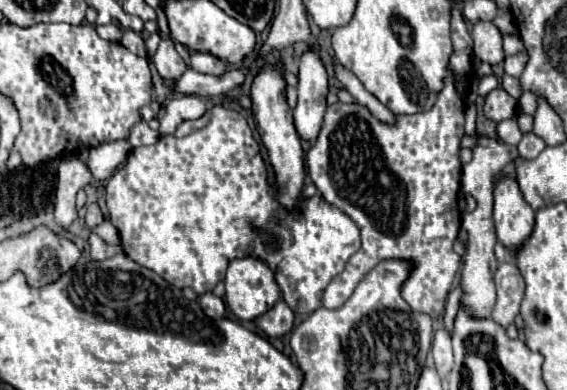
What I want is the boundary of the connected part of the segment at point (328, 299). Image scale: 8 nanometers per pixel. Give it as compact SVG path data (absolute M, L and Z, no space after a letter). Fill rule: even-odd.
M449 78L445 82L445 88L439 92L437 96L437 102L435 106L425 112L425 114L413 114L413 116L399 116L397 118L397 124L395 126L389 126L389 124L383 124L379 122L377 118L371 116L371 112L361 106L361 104L343 104L343 102L337 102L337 104L331 104L327 106L327 112L325 112L325 120L323 120L323 126L321 126L321 132L317 136L317 140L311 144L309 152L307 152L307 170L309 170L309 176L313 180L313 184L317 186L317 190L321 192L321 196L337 206L341 212L345 212L361 230L361 250L357 254L353 254L345 266L345 270L341 274L337 274L331 284L327 286L325 294L323 294L323 306L325 308L337 308L337 306L343 306L345 300L353 294L355 286L363 280L363 276L373 270L373 266L377 266L379 262L383 260L407 260L411 264L409 268L409 278L403 282L403 298L405 302L411 306L411 310L417 310L417 312L423 312L423 314L429 314L433 320L441 318L441 314L445 312L445 302L447 302L447 294L453 286L453 280L455 280L455 274L459 272L461 268L461 256L455 254L453 250L453 242L457 238L457 232L459 232L459 226L461 226L461 212L459 212L459 206L457 206L457 194L459 194L459 182L461 182L461 162L459 162L459 140L463 136L463 126L465 126L465 102L459 98L459 94L455 92L455 86L453 86L453 80Z

